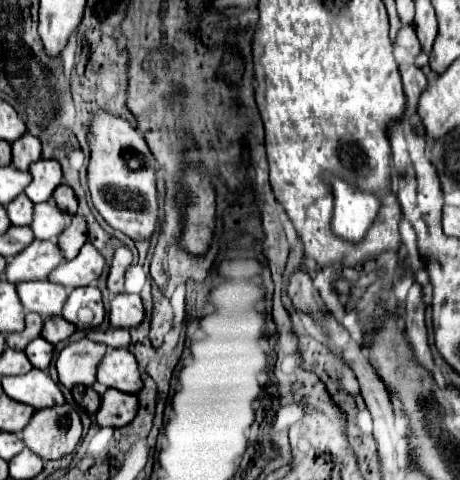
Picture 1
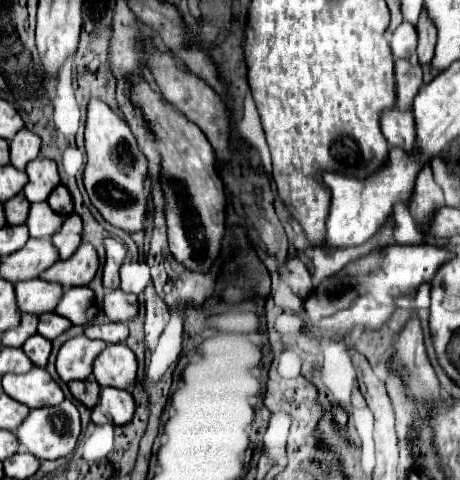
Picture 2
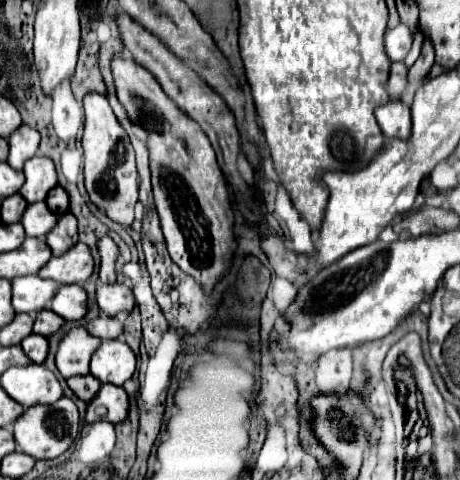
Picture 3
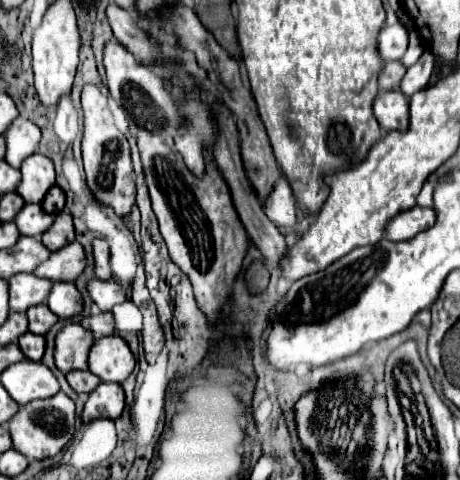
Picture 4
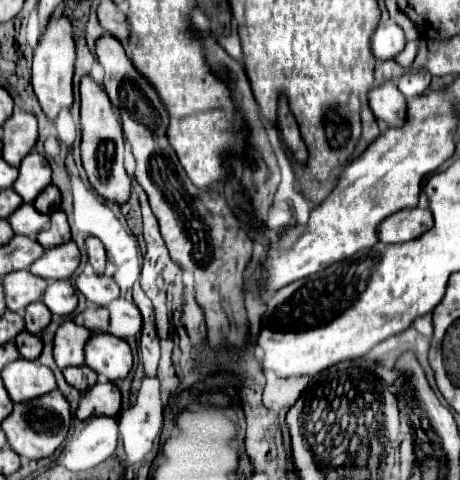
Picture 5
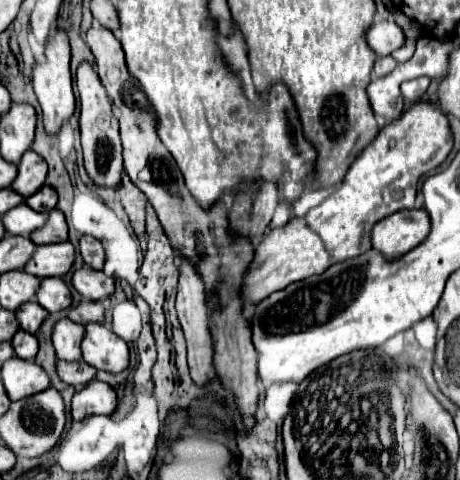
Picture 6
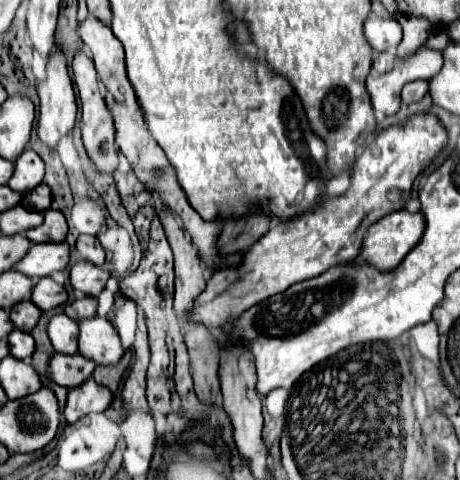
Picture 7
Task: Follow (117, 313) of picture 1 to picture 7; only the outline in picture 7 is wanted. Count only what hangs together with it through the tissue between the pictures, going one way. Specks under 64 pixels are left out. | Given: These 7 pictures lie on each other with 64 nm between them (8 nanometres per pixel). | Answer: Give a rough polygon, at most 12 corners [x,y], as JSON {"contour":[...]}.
{"contour":[[84,260],[70,268],[70,284],[96,296],[104,288],[108,270]]}

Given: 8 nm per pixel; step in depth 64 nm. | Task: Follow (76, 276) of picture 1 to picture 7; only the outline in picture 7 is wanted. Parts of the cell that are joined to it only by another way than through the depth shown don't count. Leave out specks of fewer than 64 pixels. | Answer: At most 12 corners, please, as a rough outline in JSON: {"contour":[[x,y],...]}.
{"contour":[[66,242],[30,244],[14,270],[42,278],[64,270]]}

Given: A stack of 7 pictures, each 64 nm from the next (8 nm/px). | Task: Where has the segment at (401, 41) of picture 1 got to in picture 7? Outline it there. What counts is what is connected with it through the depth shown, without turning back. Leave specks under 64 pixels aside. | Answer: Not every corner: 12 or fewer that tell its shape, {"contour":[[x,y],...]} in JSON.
{"contour":[[370,14],[364,36],[378,52],[394,50],[402,26]]}

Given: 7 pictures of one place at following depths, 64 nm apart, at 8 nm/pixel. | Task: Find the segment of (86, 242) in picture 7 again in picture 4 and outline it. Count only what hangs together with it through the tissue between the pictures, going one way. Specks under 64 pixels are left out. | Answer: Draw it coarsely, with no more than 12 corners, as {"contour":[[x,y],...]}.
{"contour":[[102,238],[92,242],[94,274],[108,280],[110,250]]}

